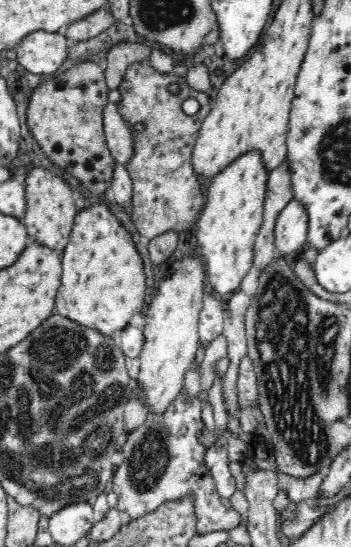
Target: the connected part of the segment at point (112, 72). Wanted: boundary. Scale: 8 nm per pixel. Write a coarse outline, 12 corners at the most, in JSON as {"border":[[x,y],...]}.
{"border":[[123,41],[107,51],[105,80],[118,89],[129,65],[148,59],[151,49]]}

